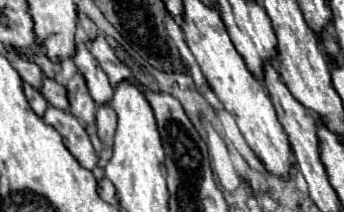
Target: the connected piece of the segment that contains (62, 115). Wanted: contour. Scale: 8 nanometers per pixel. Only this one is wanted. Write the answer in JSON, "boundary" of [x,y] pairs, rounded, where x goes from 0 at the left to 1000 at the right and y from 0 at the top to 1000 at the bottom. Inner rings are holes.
{"boundary":[[[142,505],[125,571],[166,608],[166,627],[183,646],[189,693],[212,722],[212,741],[247,788],[270,797],[282,778],[282,722],[259,665],[259,637],[247,599],[195,524],[166,524],[160,505]]]}

